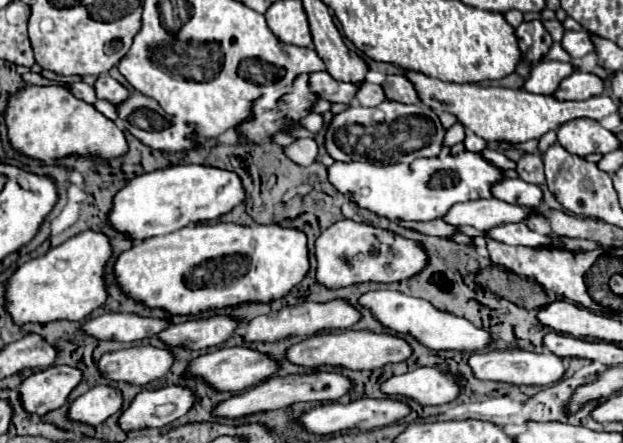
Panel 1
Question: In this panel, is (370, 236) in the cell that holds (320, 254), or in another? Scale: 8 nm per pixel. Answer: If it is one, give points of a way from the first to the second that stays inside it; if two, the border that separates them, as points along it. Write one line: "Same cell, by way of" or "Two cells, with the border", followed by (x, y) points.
Same cell, by way of (347, 242)

